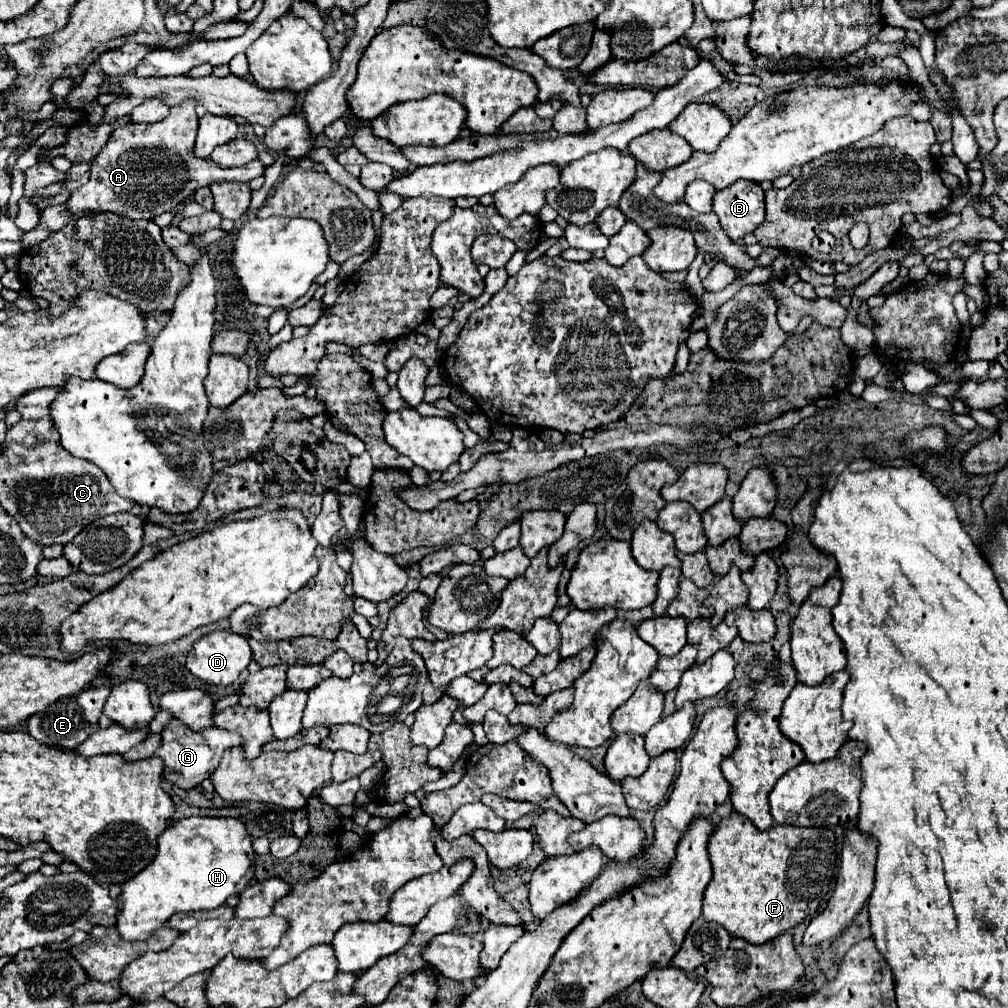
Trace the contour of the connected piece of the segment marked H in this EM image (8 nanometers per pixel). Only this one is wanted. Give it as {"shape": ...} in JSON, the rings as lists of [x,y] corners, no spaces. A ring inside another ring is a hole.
{"shape":[[[191,816],[175,822],[159,836],[159,852],[153,862],[139,872],[135,878],[123,884],[123,892],[119,896],[119,912],[117,912],[117,930],[125,940],[147,940],[149,934],[161,928],[173,914],[177,912],[193,912],[193,910],[213,910],[225,904],[229,896],[241,894],[255,874],[255,850],[251,844],[251,836],[241,820],[237,818],[203,818]]]}

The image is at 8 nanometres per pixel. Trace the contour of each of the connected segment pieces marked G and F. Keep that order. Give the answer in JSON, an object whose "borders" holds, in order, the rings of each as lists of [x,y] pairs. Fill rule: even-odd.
{"borders":[[[[175,718],[165,726],[165,730],[161,732],[161,738],[163,740],[161,740],[161,746],[155,752],[155,756],[163,758],[163,762],[165,762],[163,776],[167,782],[171,782],[179,788],[185,788],[185,790],[191,790],[197,784],[201,784],[205,778],[209,778],[211,772],[219,766],[219,760],[227,748],[241,746],[239,734],[225,732],[225,730],[215,728],[215,726],[205,728],[201,732],[193,732],[191,728],[187,728],[187,724],[181,724]]],[[[737,812],[717,824],[717,830],[709,840],[709,858],[713,864],[713,880],[705,890],[703,918],[721,924],[733,938],[743,938],[751,944],[765,944],[795,928],[807,916],[817,914],[817,908],[829,894],[833,870],[837,870],[835,836],[831,830],[773,826],[761,832],[751,824],[751,820]]]]}

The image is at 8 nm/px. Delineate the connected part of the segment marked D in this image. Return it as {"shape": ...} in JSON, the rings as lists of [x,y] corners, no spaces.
{"shape":[[[215,630],[193,644],[193,652],[187,656],[187,670],[199,680],[215,686],[229,686],[237,680],[241,670],[251,662],[251,648],[247,638],[233,634],[229,630]]]}

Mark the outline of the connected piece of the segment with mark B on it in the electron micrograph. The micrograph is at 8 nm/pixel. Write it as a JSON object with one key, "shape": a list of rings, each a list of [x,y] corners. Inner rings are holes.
{"shape":[[[737,180],[731,186],[715,192],[713,212],[731,240],[741,240],[761,226],[765,218],[765,192],[759,184]]]}

